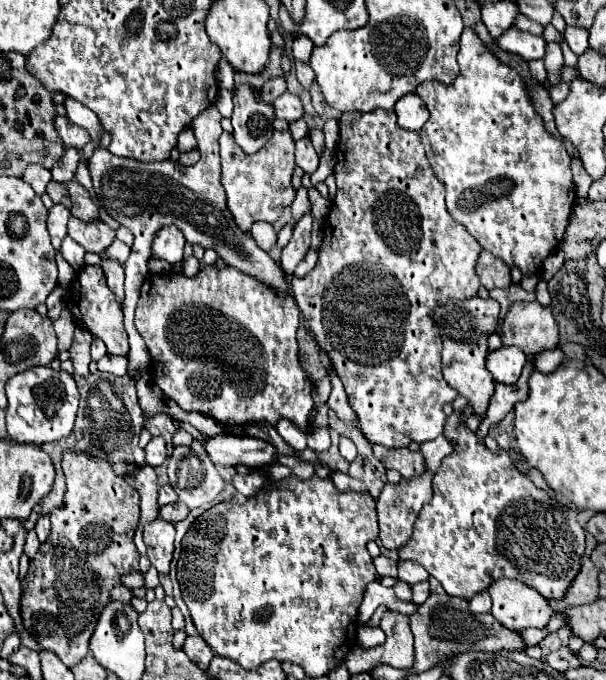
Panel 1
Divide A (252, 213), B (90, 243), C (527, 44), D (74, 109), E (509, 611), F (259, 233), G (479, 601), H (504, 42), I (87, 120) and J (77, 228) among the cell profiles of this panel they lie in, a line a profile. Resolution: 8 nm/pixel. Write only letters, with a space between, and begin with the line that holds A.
A
B J
C H
D I
E
F
G

